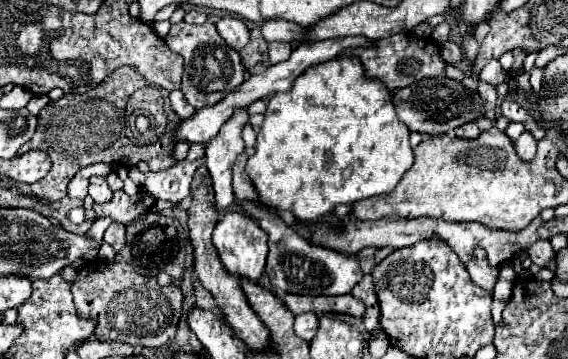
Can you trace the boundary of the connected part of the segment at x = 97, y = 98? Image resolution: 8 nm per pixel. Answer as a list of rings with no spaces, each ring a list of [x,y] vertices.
[[[123,66],[123,68],[117,68],[97,88],[93,88],[85,94],[65,94],[57,102],[49,102],[39,112],[37,134],[33,134],[33,138],[25,146],[21,146],[21,152],[35,150],[35,148],[49,150],[49,156],[53,158],[53,168],[49,170],[45,178],[31,184],[34,196],[42,200],[49,200],[49,202],[57,202],[57,200],[65,198],[69,180],[81,168],[95,164],[95,162],[131,168],[143,160],[149,164],[149,170],[153,170],[153,172],[165,170],[175,164],[175,160],[171,158],[173,150],[169,144],[169,132],[165,132],[161,136],[161,140],[153,146],[129,148],[127,132],[125,132],[125,128],[119,128],[119,118],[125,112],[127,100],[135,90],[143,88],[143,80],[145,78],[139,72],[135,72],[131,66]]]

